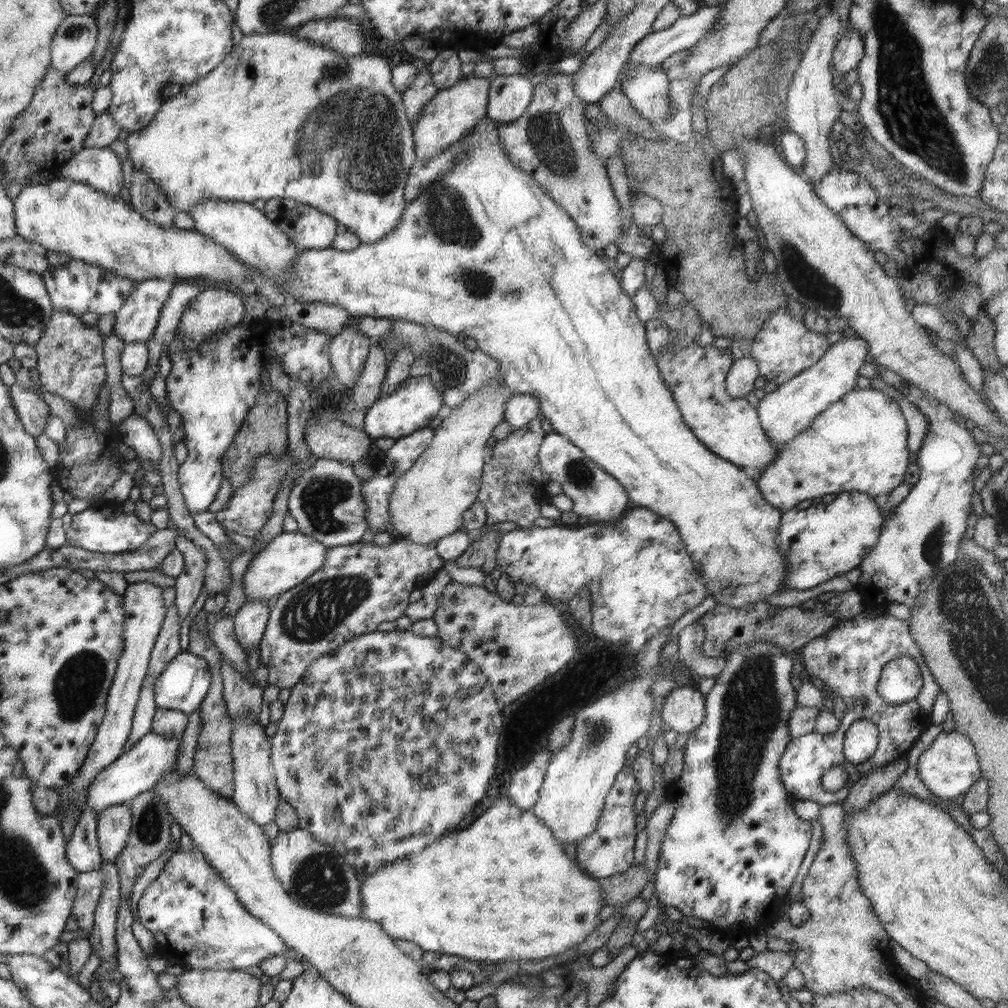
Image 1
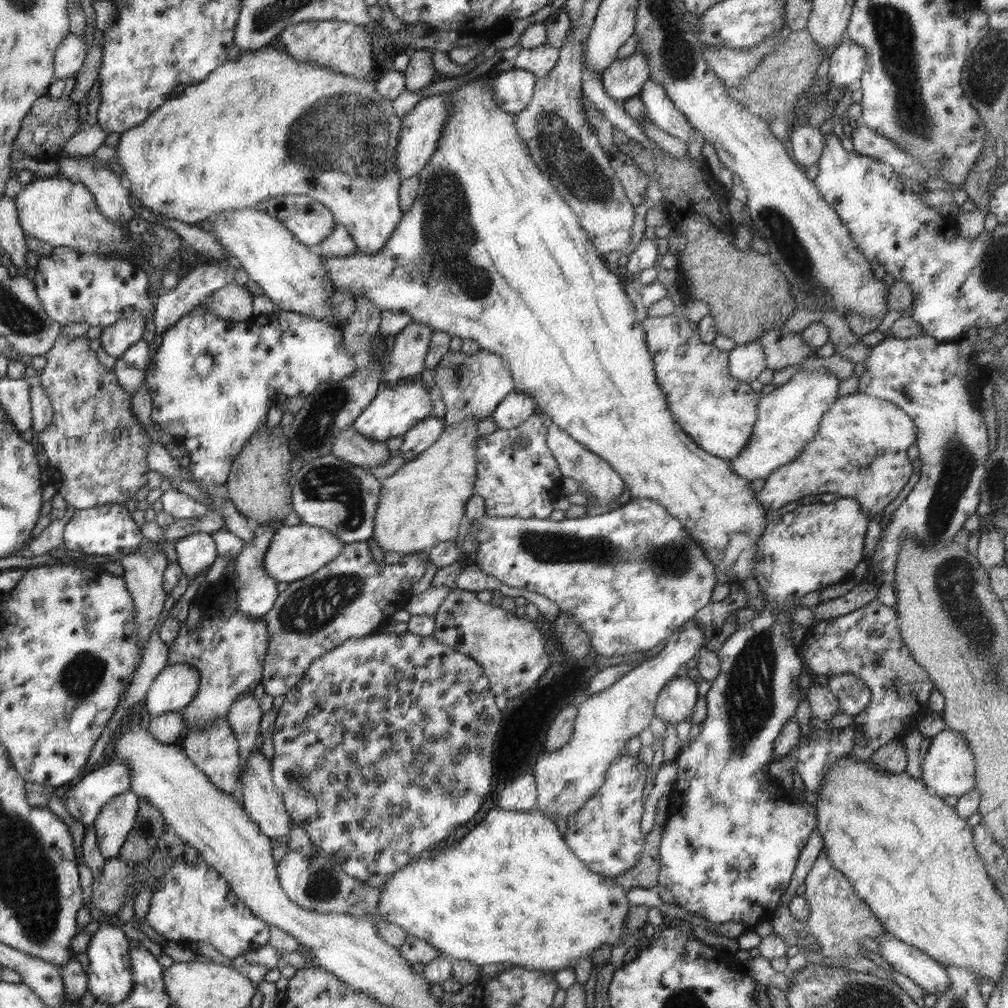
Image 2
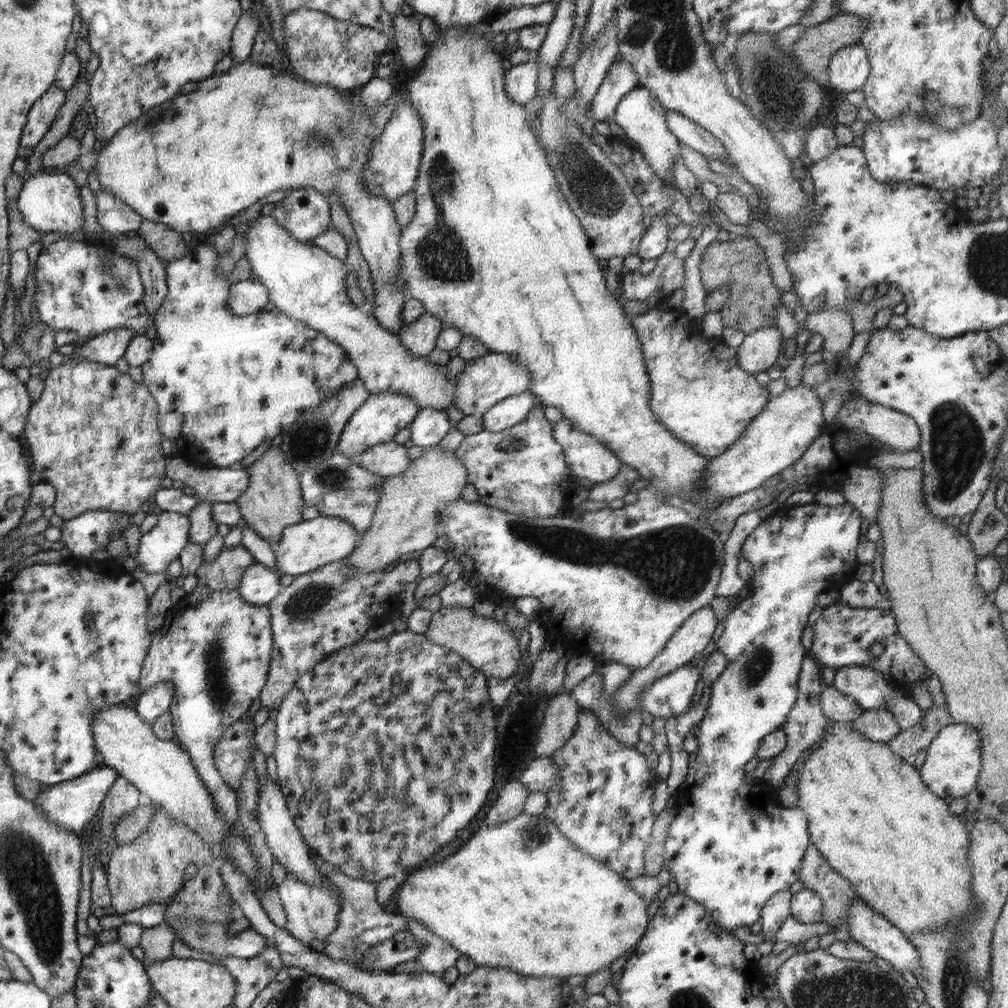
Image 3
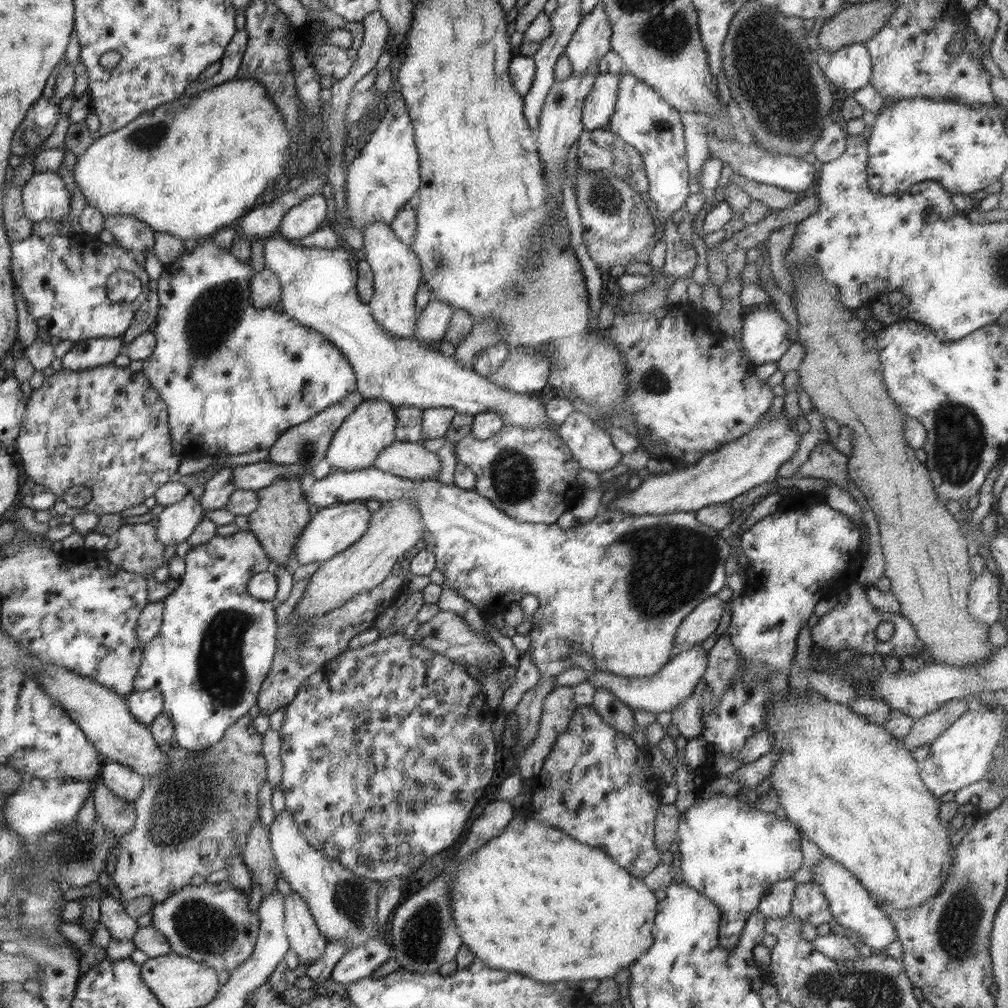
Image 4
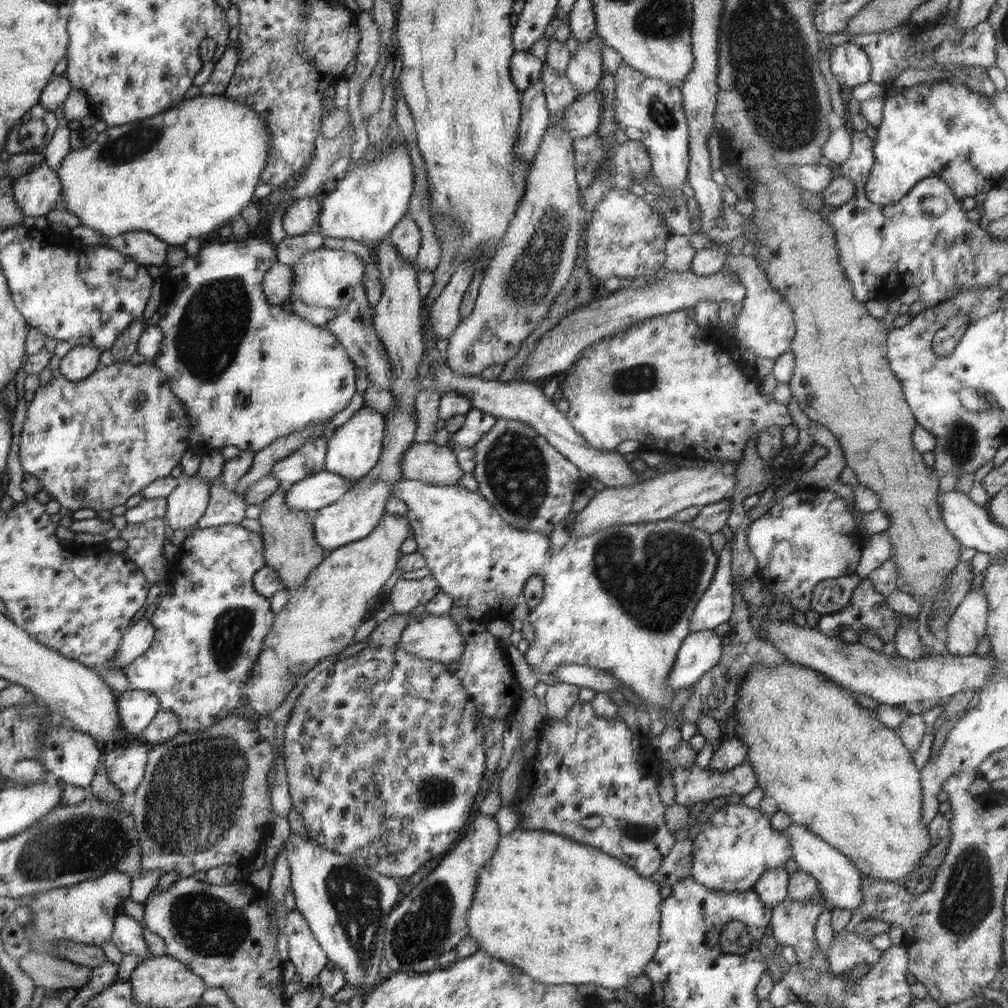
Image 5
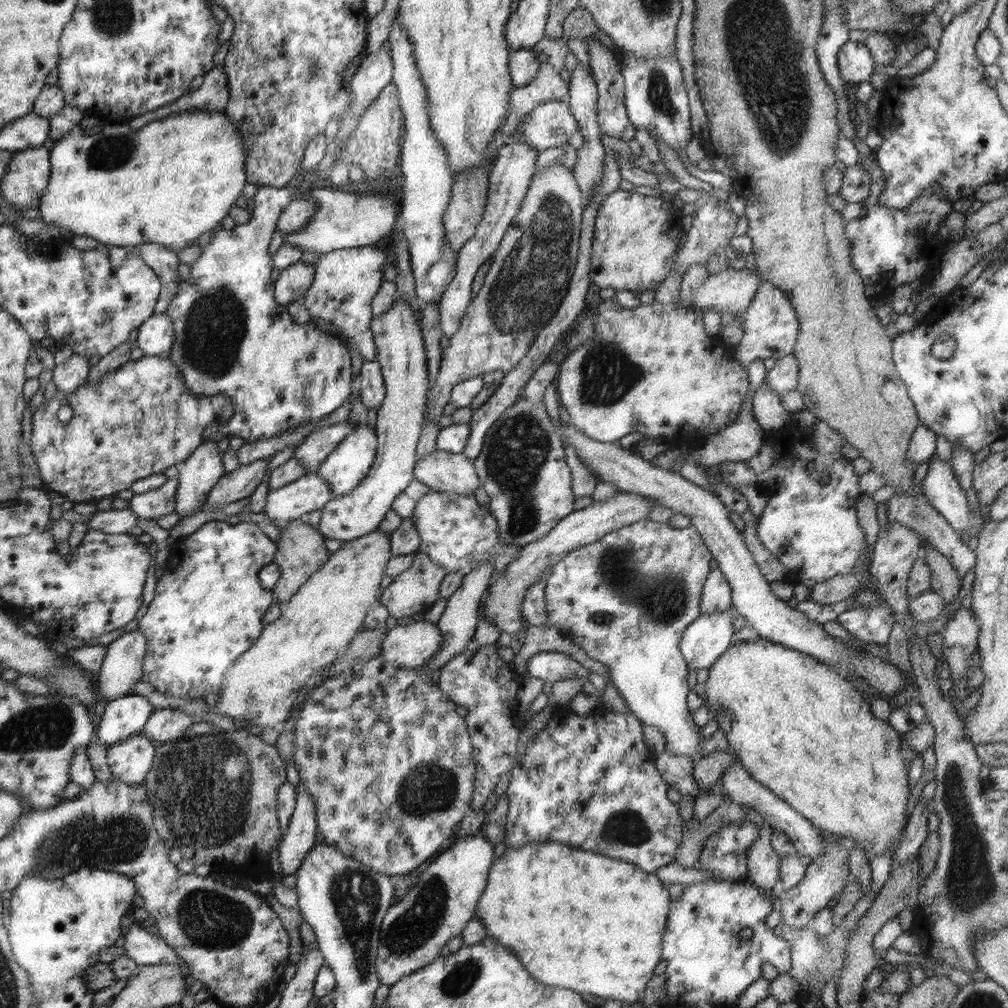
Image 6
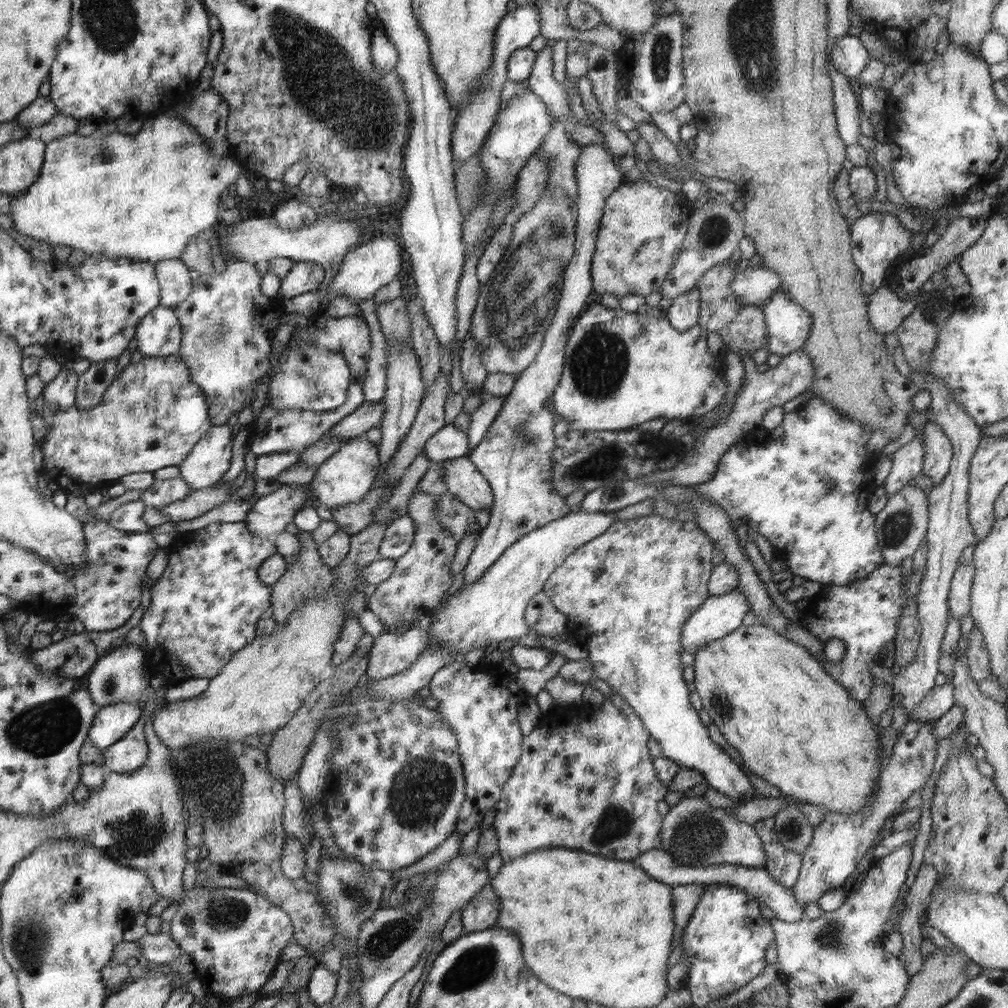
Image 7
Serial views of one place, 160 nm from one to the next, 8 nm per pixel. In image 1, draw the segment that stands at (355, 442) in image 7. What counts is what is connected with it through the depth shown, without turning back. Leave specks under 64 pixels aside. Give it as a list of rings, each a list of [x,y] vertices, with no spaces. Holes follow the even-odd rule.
[[[430,376],[409,377],[407,381],[400,386],[400,389],[395,390],[392,394],[380,397],[366,410],[363,420],[363,430],[367,431],[367,433],[375,439],[399,439],[415,433],[424,427],[428,427],[431,420],[440,412],[442,404],[442,393],[434,386]]]

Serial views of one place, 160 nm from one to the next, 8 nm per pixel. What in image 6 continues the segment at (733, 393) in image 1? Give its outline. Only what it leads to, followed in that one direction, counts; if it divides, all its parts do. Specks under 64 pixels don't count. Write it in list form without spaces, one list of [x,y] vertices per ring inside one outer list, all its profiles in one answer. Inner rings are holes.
[[[760,280],[760,287],[743,314],[742,328],[743,337],[732,347],[732,351],[733,357],[745,368],[754,360],[773,358],[777,361],[792,354],[800,331],[792,301],[783,290],[764,280]]]

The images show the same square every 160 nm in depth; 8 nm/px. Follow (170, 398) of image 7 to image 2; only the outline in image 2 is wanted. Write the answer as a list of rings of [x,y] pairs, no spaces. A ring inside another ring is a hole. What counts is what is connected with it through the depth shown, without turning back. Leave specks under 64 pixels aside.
[[[59,332],[59,339],[45,357],[46,366],[37,377],[51,400],[53,419],[51,425],[32,436],[41,444],[48,460],[45,470],[48,472],[49,484],[64,498],[67,507],[82,510],[106,504],[128,506],[128,502],[132,500],[130,496],[134,496],[142,486],[148,484],[150,461],[147,456],[151,448],[146,425],[136,418],[132,410],[130,393],[120,386],[113,370],[106,370],[98,362],[96,354],[88,350],[86,333],[78,338],[68,339],[66,334]]]

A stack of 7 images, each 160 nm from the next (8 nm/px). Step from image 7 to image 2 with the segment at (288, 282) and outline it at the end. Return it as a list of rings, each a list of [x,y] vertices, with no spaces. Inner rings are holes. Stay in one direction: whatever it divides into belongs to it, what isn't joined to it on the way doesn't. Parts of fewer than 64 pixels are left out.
[[[231,282],[226,287],[215,290],[202,304],[219,318],[236,322],[247,321],[254,317],[252,308],[254,295],[246,285],[239,286]]]

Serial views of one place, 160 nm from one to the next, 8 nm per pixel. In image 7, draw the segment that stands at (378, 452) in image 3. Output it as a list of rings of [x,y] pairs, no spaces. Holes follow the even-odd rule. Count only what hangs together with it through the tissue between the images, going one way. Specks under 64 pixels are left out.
[[[468,456],[440,462],[444,465],[443,477],[447,492],[473,511],[488,510],[493,504],[493,494],[486,477],[474,466]]]

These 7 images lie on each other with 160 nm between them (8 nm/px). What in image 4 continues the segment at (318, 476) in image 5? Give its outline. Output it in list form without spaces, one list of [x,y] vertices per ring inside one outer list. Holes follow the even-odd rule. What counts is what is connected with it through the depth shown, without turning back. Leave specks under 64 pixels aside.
[[[375,466],[367,469],[344,472],[332,470],[327,476],[316,479],[310,490],[305,492],[307,502],[317,507],[326,508],[340,503],[352,501],[378,500],[382,503],[392,500],[409,500],[419,506],[420,515],[423,516],[424,526],[424,549],[432,551],[435,556],[435,568],[445,574],[443,588],[452,588],[459,592],[469,603],[482,612],[486,612],[488,606],[508,606],[511,602],[520,602],[524,595],[538,597],[539,607],[530,616],[532,623],[529,637],[531,645],[529,657],[538,668],[541,676],[556,676],[573,666],[590,671],[604,671],[618,676],[628,678],[648,677],[656,674],[673,656],[674,639],[680,623],[698,606],[703,600],[716,595],[716,593],[727,584],[724,563],[730,552],[730,545],[718,534],[716,529],[700,523],[696,520],[694,513],[676,512],[673,514],[634,516],[622,513],[622,511],[599,510],[596,517],[588,523],[574,526],[568,530],[562,530],[557,524],[529,524],[516,522],[515,519],[506,515],[491,500],[478,494],[475,489],[466,490],[459,486],[442,484],[440,481],[413,481],[407,478],[400,478],[399,475],[390,474],[388,471],[380,470]]]

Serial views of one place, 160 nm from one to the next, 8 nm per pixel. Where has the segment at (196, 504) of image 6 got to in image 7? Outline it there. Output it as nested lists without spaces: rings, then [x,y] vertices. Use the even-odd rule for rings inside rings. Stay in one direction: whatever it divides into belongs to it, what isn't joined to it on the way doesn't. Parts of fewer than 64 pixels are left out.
[[[230,423],[212,425],[179,466],[180,476],[194,489],[212,487],[230,468]]]

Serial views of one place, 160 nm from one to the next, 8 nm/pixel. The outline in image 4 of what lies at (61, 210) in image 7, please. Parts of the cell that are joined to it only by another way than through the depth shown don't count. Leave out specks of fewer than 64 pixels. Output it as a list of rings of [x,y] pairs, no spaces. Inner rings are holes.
[[[233,78],[231,81],[216,85],[210,90],[199,92],[196,96],[183,94],[175,101],[167,102],[147,113],[142,113],[130,124],[120,130],[95,136],[93,143],[78,158],[73,169],[73,184],[77,184],[86,199],[87,206],[95,206],[103,216],[120,214],[131,216],[140,222],[146,223],[156,233],[170,234],[182,241],[200,236],[208,236],[218,232],[220,228],[229,226],[242,218],[246,213],[254,209],[261,200],[262,194],[268,190],[268,182],[274,180],[280,174],[291,174],[289,158],[291,157],[290,144],[294,140],[291,129],[286,125],[286,117],[274,99],[267,94],[266,87],[262,82],[254,78]]]

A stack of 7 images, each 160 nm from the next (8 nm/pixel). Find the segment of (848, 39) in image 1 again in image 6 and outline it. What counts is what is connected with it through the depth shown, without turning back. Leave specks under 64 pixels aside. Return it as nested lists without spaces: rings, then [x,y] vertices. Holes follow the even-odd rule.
[[[852,40],[841,47],[837,61],[842,78],[854,84],[869,82],[871,74],[877,69],[868,47],[864,43]]]

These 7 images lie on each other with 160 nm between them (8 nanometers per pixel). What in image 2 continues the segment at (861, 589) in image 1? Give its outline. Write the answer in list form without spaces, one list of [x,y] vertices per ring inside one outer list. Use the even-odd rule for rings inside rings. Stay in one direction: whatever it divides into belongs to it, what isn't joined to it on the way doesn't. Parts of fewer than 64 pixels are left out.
[[[886,335],[879,344],[870,349],[868,358],[863,362],[866,372],[859,378],[857,392],[870,394],[886,402],[895,404],[904,410],[914,421],[917,430],[916,446],[918,446],[921,476],[915,487],[906,496],[903,503],[891,515],[886,531],[882,532],[877,542],[873,564],[878,562],[882,568],[883,583],[892,586],[895,581],[895,566],[899,544],[904,539],[914,539],[923,547],[941,549],[953,541],[958,530],[974,514],[981,514],[981,482],[990,458],[990,436],[988,426],[981,414],[981,388],[989,382],[994,369],[976,362],[971,354],[968,359],[960,357],[960,343],[941,342],[934,337],[921,335],[901,339]]]

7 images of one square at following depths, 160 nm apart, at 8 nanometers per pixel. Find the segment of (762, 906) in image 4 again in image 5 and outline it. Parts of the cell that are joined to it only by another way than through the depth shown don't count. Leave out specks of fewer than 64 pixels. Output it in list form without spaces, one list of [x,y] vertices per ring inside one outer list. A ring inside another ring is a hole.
[[[776,868],[767,870],[753,886],[753,891],[758,894],[760,900],[774,908],[779,905],[784,898],[788,896],[788,877],[790,874],[785,868]]]

